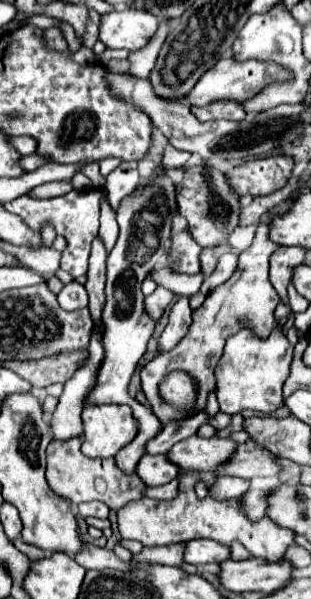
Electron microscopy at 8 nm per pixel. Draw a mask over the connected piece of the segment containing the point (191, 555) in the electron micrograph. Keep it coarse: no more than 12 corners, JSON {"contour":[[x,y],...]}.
{"contour":[[193,539],[183,543],[185,563],[223,563],[229,547]]}

